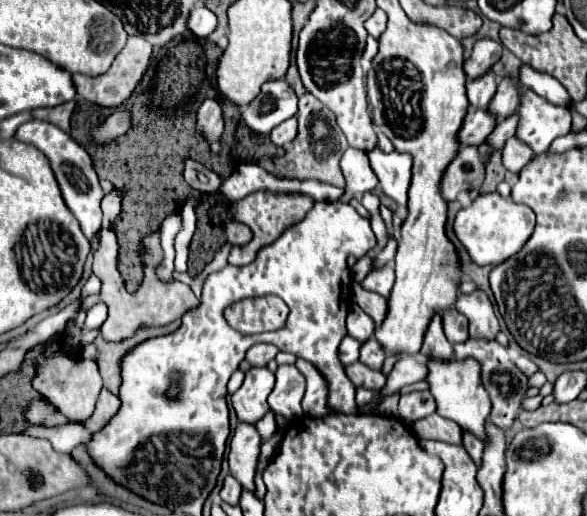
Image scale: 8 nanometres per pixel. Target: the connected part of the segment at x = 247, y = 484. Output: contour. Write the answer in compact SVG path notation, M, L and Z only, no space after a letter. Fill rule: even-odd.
M239 424L235 428L235 436L229 444L229 470L231 476L239 480L245 490L255 490L255 466L259 460L261 436L257 436L257 428L253 424Z

